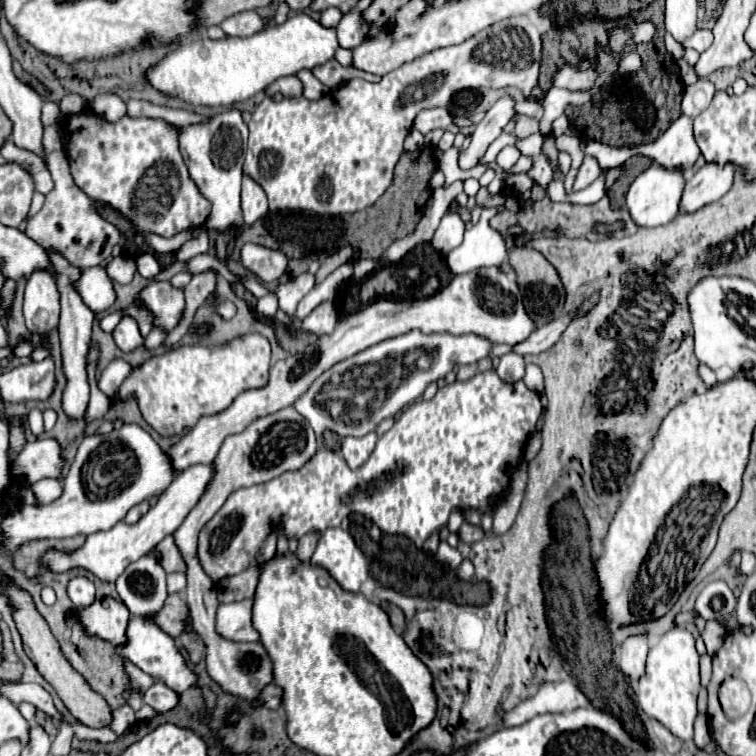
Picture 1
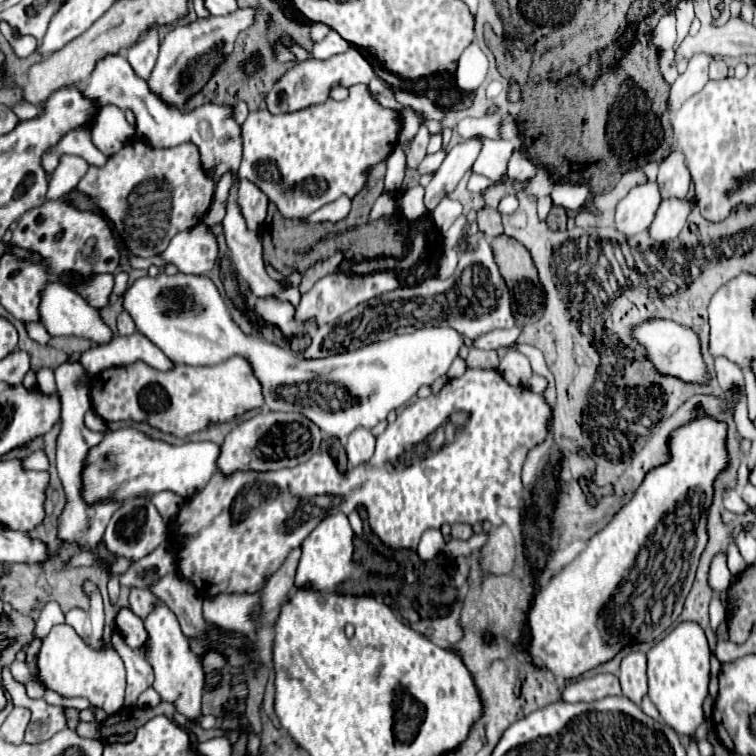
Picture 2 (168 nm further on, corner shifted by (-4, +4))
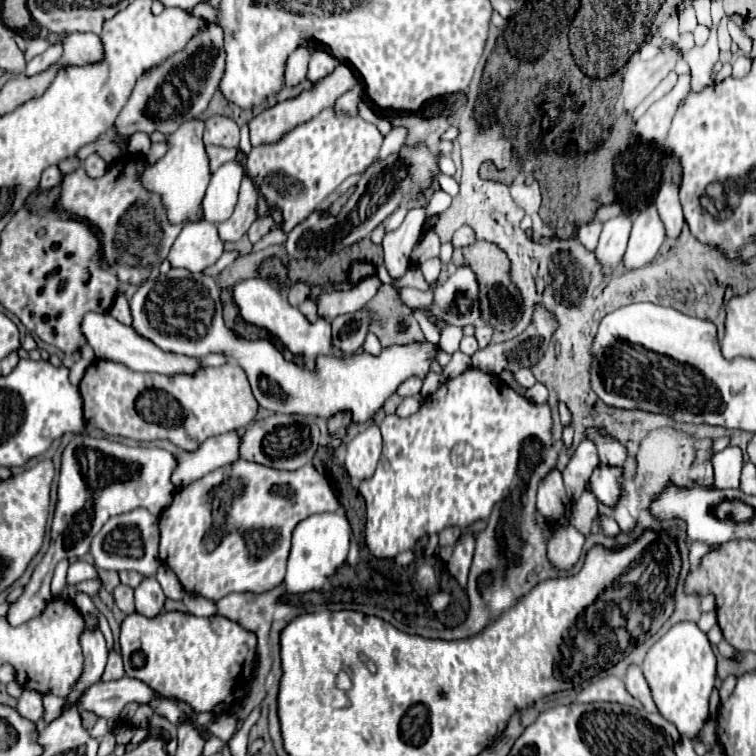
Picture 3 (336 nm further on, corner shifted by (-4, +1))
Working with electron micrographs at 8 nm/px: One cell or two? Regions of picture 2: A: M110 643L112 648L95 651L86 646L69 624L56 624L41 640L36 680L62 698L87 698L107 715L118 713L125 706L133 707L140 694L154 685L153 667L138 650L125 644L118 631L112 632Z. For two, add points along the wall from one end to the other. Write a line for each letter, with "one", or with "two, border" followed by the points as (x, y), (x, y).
A: two, border (111, 648), (119, 656), (125, 668), (123, 699), (125, 705)

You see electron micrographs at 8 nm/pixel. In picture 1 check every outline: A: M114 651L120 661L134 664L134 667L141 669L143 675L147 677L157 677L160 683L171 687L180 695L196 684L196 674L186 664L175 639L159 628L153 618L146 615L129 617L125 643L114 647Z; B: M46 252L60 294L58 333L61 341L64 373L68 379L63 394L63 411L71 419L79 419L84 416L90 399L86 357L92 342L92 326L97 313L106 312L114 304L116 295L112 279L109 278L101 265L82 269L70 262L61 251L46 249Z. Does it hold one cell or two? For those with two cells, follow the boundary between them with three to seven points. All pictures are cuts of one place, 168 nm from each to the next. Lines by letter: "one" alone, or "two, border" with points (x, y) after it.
A: one
B: two, border (82, 269), (75, 286), (84, 303), (96, 314)

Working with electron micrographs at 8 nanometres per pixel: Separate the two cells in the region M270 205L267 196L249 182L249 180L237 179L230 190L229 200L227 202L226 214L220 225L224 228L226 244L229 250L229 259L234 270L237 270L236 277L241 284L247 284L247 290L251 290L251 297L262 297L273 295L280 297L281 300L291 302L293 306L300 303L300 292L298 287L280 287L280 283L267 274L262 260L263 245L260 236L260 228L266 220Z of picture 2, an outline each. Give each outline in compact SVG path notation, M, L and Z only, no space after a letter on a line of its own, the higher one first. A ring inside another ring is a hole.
M237 179L237 183L237 204L245 219L246 227L259 232L267 217L269 199L249 180Z
M234 182L230 190L225 217L220 222L220 225L224 228L224 236L230 253L230 262L232 262L232 266L235 266L234 270L237 270L236 277L239 278L241 284L247 284L247 290L251 290L251 297L273 295L275 297L280 297L281 300L291 302L293 306L298 306L300 303L300 292L298 287L292 285L290 287L280 287L280 283L267 274L262 260L262 238L258 231L252 231L246 227L245 219L243 215L241 215L240 208L238 208L237 204L237 190L238 183Z

